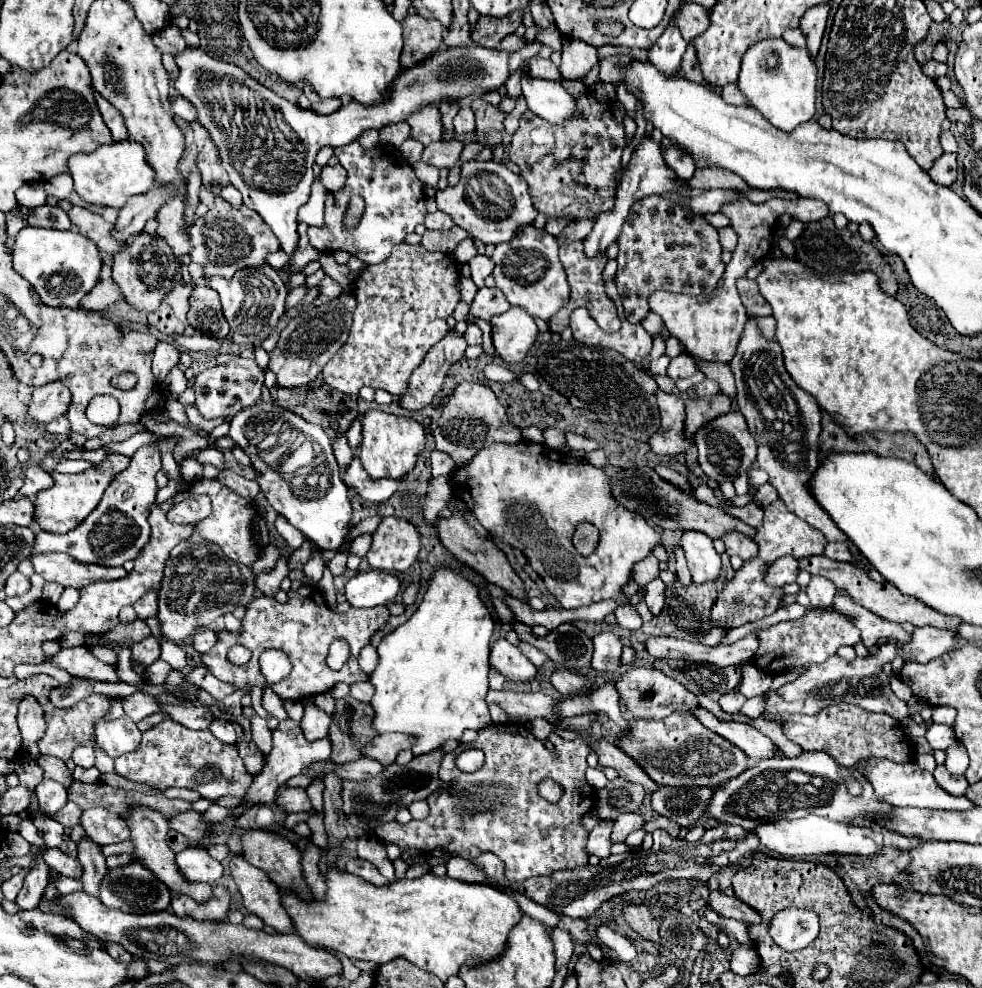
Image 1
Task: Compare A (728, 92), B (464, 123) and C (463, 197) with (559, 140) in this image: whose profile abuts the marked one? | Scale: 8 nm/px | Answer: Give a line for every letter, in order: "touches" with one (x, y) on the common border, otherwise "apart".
A: apart
B: apart
C: touches (530, 193)

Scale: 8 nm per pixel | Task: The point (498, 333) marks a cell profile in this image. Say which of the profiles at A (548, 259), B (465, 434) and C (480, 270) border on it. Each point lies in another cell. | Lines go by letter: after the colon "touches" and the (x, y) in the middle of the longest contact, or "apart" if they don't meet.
A: touches (528, 312)
B: apart
C: apart

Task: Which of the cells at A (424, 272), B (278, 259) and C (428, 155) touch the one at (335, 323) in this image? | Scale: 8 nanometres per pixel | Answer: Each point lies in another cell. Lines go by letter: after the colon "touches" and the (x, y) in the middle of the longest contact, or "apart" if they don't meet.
A: touches (347, 334)
B: apart
C: apart

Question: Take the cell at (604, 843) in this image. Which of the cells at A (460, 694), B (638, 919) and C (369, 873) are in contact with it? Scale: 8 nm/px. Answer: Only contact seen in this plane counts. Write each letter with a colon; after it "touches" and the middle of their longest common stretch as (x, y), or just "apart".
A: apart
B: apart
C: apart

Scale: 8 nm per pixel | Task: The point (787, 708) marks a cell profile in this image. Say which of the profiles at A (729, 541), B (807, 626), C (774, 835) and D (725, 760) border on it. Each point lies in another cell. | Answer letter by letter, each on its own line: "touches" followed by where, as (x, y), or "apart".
A: apart
B: touches (829, 658)
C: apart
D: apart

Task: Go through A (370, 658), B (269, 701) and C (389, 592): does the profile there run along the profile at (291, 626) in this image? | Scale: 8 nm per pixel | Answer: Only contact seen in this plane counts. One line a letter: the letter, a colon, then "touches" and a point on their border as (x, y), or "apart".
A: touches (358, 661)
B: touches (276, 693)
C: touches (368, 607)

